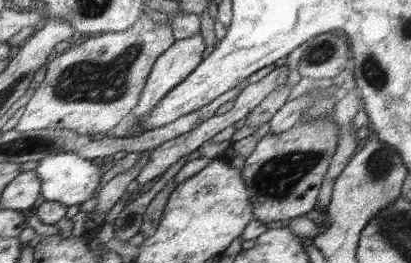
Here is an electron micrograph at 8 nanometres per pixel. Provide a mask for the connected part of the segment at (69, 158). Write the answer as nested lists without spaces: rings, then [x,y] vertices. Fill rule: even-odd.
[[[59,151],[54,155],[47,155],[38,162],[34,171],[43,180],[41,196],[46,201],[60,202],[65,206],[82,204],[95,194],[100,186],[103,174],[99,166],[91,163],[89,159],[81,158],[76,152]]]

